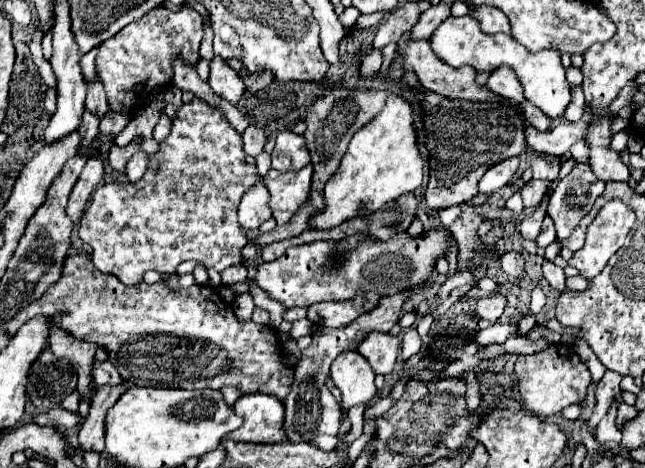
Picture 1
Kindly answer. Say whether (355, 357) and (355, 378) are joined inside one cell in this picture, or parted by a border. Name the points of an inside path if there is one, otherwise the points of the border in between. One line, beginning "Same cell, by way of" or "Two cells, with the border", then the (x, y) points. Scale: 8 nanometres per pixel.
Same cell, by way of (355, 367)

